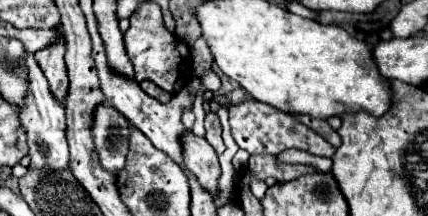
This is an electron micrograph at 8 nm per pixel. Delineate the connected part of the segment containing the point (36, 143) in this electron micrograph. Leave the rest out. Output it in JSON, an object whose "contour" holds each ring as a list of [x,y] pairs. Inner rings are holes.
{"contour":[[[27,55],[25,63],[29,63],[29,107],[25,107],[25,111],[19,111],[19,117],[27,131],[31,157],[29,167],[65,169],[69,165],[69,147],[65,143],[65,105],[57,103],[53,95],[49,95],[49,85],[45,83],[45,75],[41,75],[35,57]]]}

